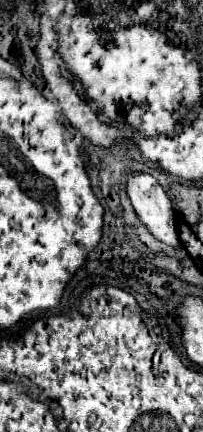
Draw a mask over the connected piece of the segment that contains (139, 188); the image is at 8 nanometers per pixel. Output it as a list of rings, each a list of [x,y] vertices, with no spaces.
[[[130,174],[128,176],[128,196],[132,206],[142,220],[142,224],[150,230],[154,238],[164,242],[166,246],[180,250],[184,248],[178,238],[178,214],[174,212],[172,200],[164,194],[162,186],[150,174]]]

